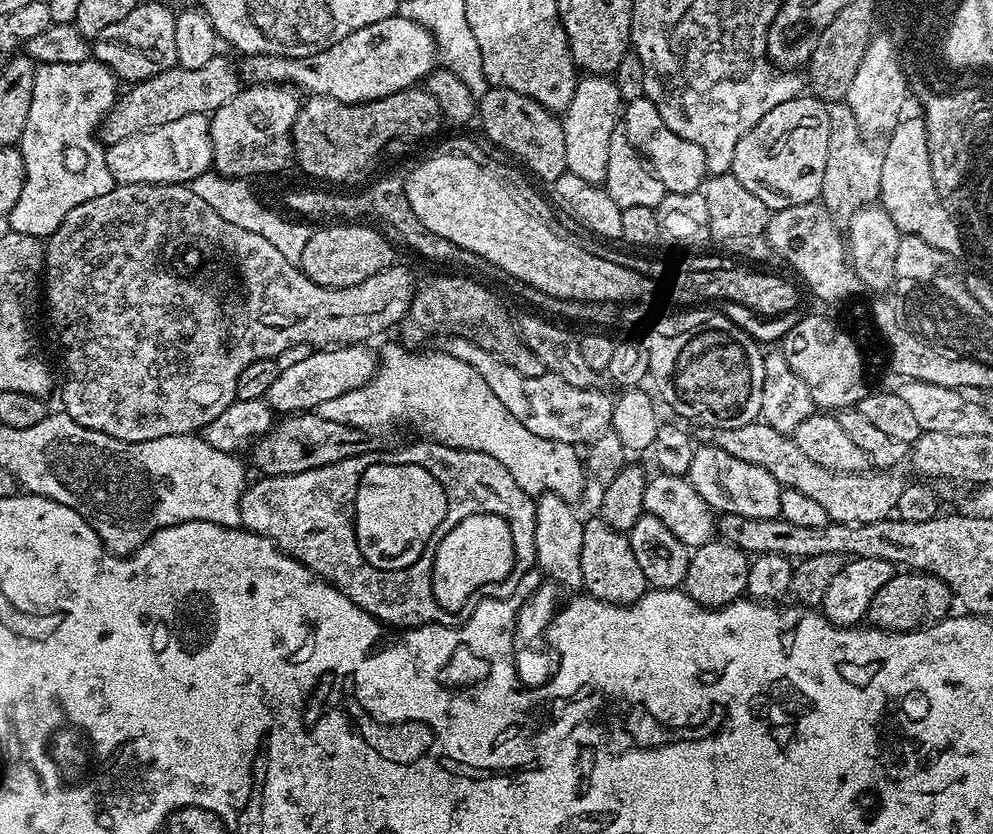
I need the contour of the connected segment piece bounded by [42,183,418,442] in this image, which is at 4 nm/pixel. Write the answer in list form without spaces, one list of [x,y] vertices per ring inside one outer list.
[[[117,184],[110,194],[102,198],[90,198],[82,206],[74,206],[62,226],[47,237],[44,249],[44,275],[42,277],[42,300],[48,303],[48,316],[52,319],[52,328],[60,339],[60,348],[64,351],[64,364],[68,367],[68,381],[60,392],[64,403],[63,411],[78,426],[110,434],[122,442],[146,442],[154,438],[167,436],[191,436],[199,433],[226,406],[236,399],[235,387],[238,376],[256,359],[270,359],[282,354],[287,348],[299,344],[311,345],[313,349],[323,350],[345,344],[364,344],[371,336],[380,336],[387,328],[403,321],[408,315],[408,307],[416,294],[418,280],[406,265],[393,262],[388,268],[373,277],[366,278],[358,285],[344,289],[332,289],[312,282],[300,271],[295,263],[282,256],[281,251],[262,238],[260,234],[251,233],[240,226],[226,222],[206,202],[202,202],[194,190],[187,184]]]

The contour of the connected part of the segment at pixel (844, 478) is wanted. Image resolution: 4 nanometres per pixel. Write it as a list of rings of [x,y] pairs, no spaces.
[[[753,422],[746,426],[733,428],[714,428],[710,432],[711,443],[717,444],[726,454],[734,454],[734,458],[742,458],[742,462],[750,462],[754,466],[762,466],[762,470],[770,470],[779,484],[785,488],[793,488],[806,494],[814,502],[818,502],[826,510],[829,521],[833,524],[865,524],[887,520],[898,506],[898,498],[902,498],[905,477],[899,476],[896,470],[865,470],[863,472],[835,472],[826,470],[826,466],[818,466],[808,455],[798,450],[795,439],[787,432],[774,430],[774,426],[763,422]]]

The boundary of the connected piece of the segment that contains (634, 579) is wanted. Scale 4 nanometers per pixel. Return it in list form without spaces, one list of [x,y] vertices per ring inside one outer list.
[[[599,518],[584,520],[582,578],[584,579],[583,591],[587,595],[611,604],[633,604],[638,598],[642,598],[650,588],[646,582],[646,574],[642,574],[634,558],[634,550],[630,550],[627,535],[618,529],[612,529]]]

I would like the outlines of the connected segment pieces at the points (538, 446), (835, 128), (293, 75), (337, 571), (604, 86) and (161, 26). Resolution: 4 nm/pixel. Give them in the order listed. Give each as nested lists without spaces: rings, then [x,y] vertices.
[[[388,344],[381,352],[378,352],[378,367],[375,376],[367,380],[360,388],[350,390],[346,394],[338,394],[338,398],[330,398],[330,402],[322,402],[322,406],[314,409],[314,412],[322,418],[329,419],[333,422],[346,423],[350,427],[360,428],[363,430],[374,430],[372,428],[388,428],[391,424],[409,424],[412,428],[417,428],[420,432],[425,432],[425,437],[431,438],[435,443],[445,444],[451,448],[460,448],[464,452],[481,452],[490,458],[494,458],[498,462],[502,462],[503,466],[514,476],[514,482],[518,482],[518,486],[522,491],[527,492],[529,496],[536,498],[546,492],[553,492],[555,496],[560,496],[563,500],[576,502],[576,499],[584,492],[584,476],[586,480],[586,468],[582,463],[580,456],[573,445],[566,442],[558,442],[550,438],[538,438],[538,434],[530,434],[530,430],[526,430],[526,426],[522,426],[522,422],[518,422],[518,418],[514,418],[514,414],[510,414],[510,410],[506,410],[506,406],[502,406],[502,402],[498,402],[498,397],[490,391],[490,386],[486,386],[486,382],[482,379],[482,374],[478,374],[478,370],[474,370],[474,366],[466,366],[466,362],[458,362],[458,358],[450,358],[450,354],[446,354],[443,350],[436,352],[407,352],[400,344]]]
[[[847,102],[829,103],[830,146],[826,150],[826,170],[822,174],[820,200],[824,209],[837,222],[847,222],[860,208],[880,200],[883,155],[867,144],[866,133],[860,129]]]
[[[397,14],[346,34],[342,42],[334,42],[334,46],[318,50],[318,54],[302,58],[254,54],[241,55],[239,59],[238,71],[245,85],[286,84],[308,96],[329,96],[338,102],[362,104],[365,100],[381,100],[423,81],[437,67],[438,49],[426,26]]]
[[[371,455],[354,456],[304,473],[265,475],[253,484],[251,481],[240,495],[240,523],[249,532],[272,540],[280,551],[333,584],[385,626],[403,630],[443,621],[446,613],[432,593],[434,551],[427,550],[422,558],[394,570],[379,569],[363,557],[353,525],[353,493],[357,477],[370,459]]]
[[[584,74],[576,81],[574,98],[570,98],[570,106],[562,113],[564,137],[566,138],[566,169],[590,184],[603,185],[606,178],[606,162],[610,160],[610,134],[622,120],[622,101],[618,94],[615,79],[604,74]]]
[[[144,2],[137,3],[134,10],[130,10],[130,14],[126,14],[126,18],[122,18],[122,22],[114,22],[114,26],[109,26],[107,30],[102,30],[102,34],[98,34],[90,44],[91,55],[100,64],[105,64],[113,74],[116,75],[121,81],[128,80],[127,82],[135,82],[137,80],[149,80],[154,78],[154,74],[162,74],[165,70],[176,64],[176,55],[174,54],[174,22],[176,21],[176,12],[173,11],[167,3],[161,4],[144,4]]]

